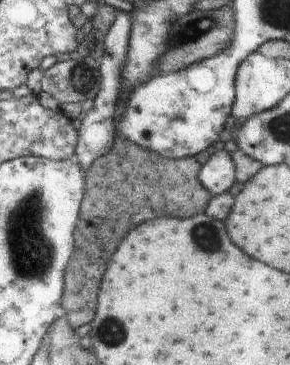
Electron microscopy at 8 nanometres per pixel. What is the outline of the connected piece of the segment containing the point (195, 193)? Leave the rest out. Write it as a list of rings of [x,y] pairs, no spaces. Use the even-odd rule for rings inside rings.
[[[121,133],[115,136],[110,151],[92,163],[85,175],[85,193],[76,225],[74,255],[64,273],[60,301],[61,312],[74,330],[94,318],[102,275],[129,230],[137,227],[137,223],[158,217],[189,218],[204,213],[213,195],[199,181],[201,166],[193,156],[163,158],[157,152],[130,142]]]

